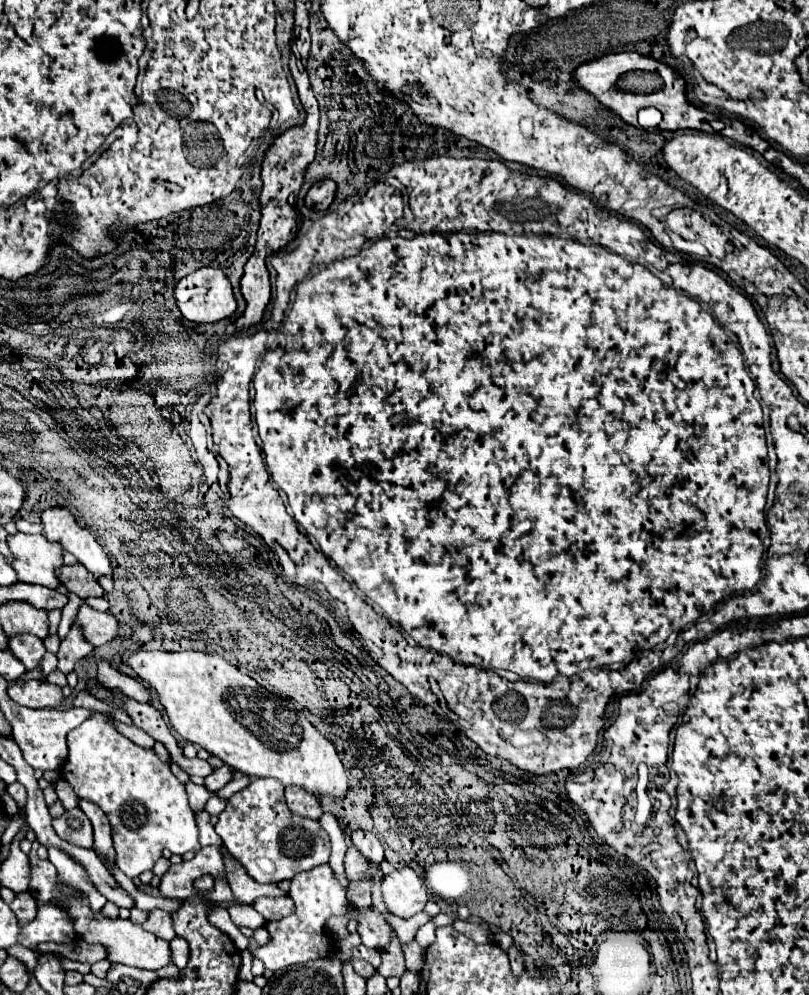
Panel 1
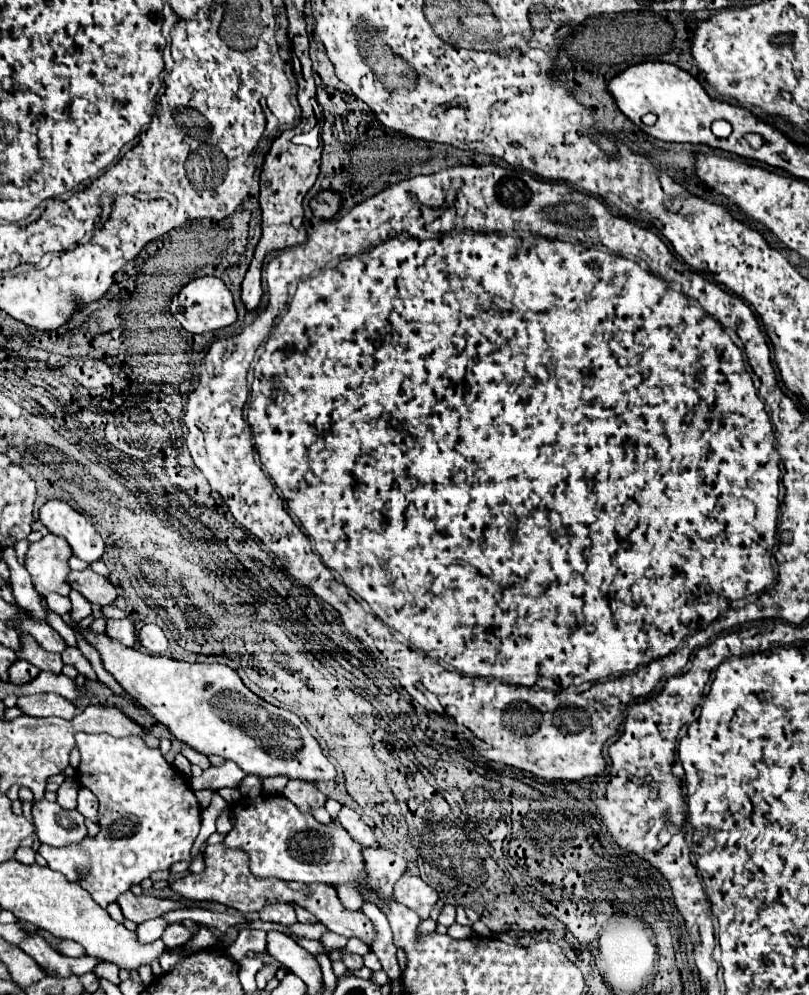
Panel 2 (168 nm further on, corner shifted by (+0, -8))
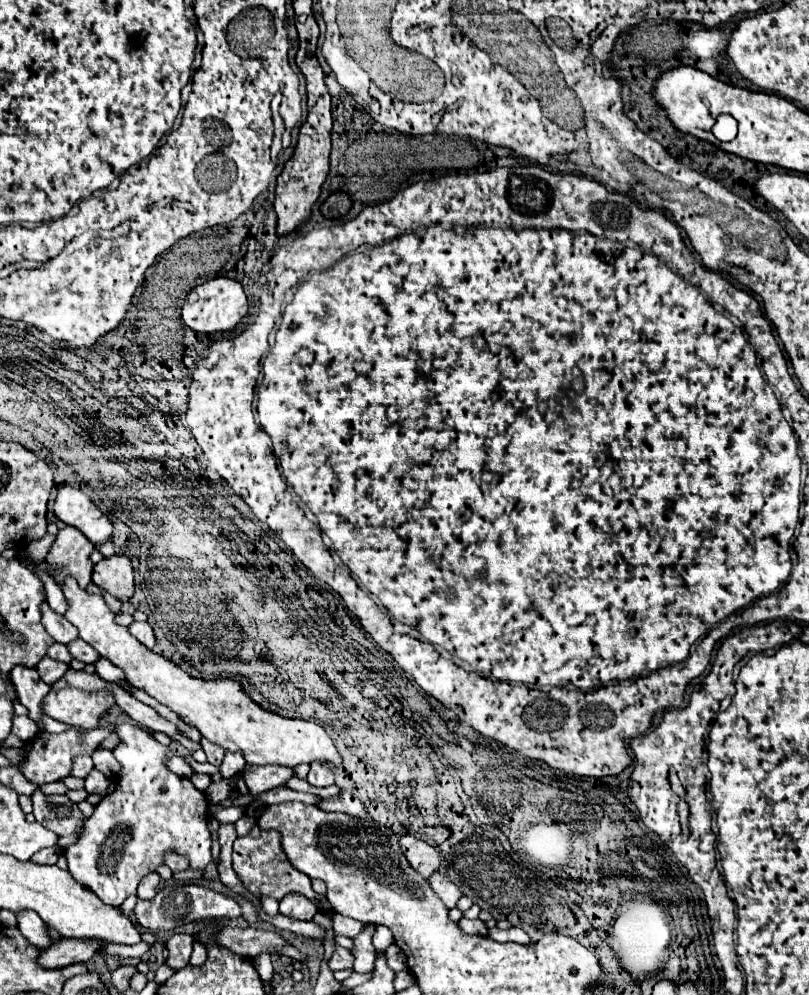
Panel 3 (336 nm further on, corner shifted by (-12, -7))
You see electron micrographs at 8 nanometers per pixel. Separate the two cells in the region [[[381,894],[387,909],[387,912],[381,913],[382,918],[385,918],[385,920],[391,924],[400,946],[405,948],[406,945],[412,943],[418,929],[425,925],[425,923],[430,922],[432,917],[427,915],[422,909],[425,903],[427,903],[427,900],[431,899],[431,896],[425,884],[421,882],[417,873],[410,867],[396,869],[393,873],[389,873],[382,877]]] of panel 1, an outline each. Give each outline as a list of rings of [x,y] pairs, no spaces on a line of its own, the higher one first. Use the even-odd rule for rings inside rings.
[[[410,867],[396,869],[382,877],[381,894],[388,914],[410,919],[431,899],[425,884]]]
[[[423,910],[410,919],[399,918],[396,915],[388,914],[388,912],[382,912],[382,918],[391,924],[391,927],[394,929],[394,933],[398,938],[400,946],[405,948],[406,945],[412,943],[417,934],[418,929],[425,923],[430,922],[431,916],[427,915]]]

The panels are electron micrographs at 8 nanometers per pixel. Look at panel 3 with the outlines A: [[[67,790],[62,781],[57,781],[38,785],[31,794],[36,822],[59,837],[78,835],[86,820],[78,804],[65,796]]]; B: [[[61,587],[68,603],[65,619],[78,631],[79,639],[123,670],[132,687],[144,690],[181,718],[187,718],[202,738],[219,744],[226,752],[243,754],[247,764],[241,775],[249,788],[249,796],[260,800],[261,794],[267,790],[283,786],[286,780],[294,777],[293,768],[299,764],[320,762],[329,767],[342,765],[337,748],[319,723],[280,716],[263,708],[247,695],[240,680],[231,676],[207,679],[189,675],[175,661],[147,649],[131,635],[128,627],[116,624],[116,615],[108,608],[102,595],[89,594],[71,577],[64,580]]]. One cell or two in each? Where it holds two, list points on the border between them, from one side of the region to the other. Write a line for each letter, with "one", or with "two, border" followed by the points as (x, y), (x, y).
A: two, border (38, 789), (40, 788), (46, 794), (64, 795)
B: two, border (246, 765), (278, 764), (292, 769)

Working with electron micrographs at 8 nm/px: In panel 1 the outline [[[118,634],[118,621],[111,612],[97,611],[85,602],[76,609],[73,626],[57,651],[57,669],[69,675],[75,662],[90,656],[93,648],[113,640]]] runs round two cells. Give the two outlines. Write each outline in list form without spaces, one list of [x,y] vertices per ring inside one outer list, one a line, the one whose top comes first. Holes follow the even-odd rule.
[[[85,602],[76,609],[75,625],[79,626],[85,641],[93,648],[110,642],[118,634],[118,621],[111,612],[97,611]]]
[[[77,625],[71,626],[60,645],[56,654],[59,659],[57,669],[62,670],[64,675],[69,675],[73,671],[75,662],[82,657],[90,656],[93,652],[92,645],[87,644]]]

